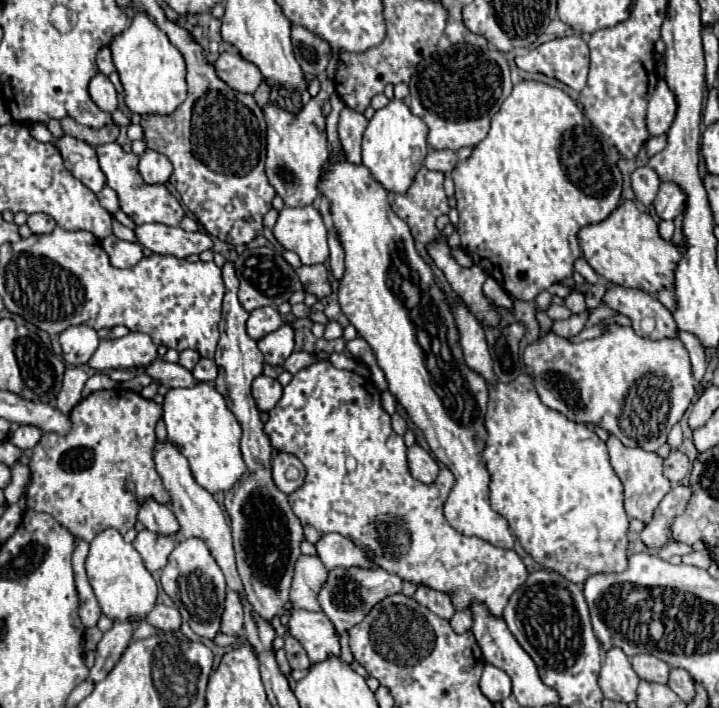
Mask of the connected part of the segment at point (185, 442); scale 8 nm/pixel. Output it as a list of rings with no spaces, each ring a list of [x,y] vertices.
[[[199,382],[193,388],[169,390],[163,402],[163,420],[167,426],[167,440],[189,460],[193,478],[207,492],[227,492],[241,478],[245,472],[245,462],[239,450],[241,424],[215,386]]]

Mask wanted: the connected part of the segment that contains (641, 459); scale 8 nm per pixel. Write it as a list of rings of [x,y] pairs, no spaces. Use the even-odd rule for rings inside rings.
[[[609,434],[607,448],[609,448],[611,464],[625,486],[625,512],[627,512],[627,516],[637,518],[645,524],[651,522],[655,508],[659,506],[663,496],[671,490],[669,480],[663,476],[663,458],[657,452],[647,452],[641,448],[623,446],[619,438],[613,438],[613,434]]]

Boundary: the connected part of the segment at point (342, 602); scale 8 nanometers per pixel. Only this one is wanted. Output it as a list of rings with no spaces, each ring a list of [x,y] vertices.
[[[335,568],[335,570],[329,570],[327,584],[319,592],[319,604],[321,604],[321,610],[335,624],[337,634],[343,634],[345,630],[359,624],[367,616],[367,612],[377,602],[381,602],[385,596],[401,592],[401,584],[403,584],[403,580],[399,576],[389,574],[381,568],[377,568],[377,570],[371,570],[371,568],[349,568],[349,570]]]

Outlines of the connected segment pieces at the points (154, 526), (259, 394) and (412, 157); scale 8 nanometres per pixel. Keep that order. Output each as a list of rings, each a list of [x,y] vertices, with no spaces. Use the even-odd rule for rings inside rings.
[[[147,498],[145,502],[141,502],[137,520],[143,522],[145,528],[157,534],[177,534],[179,532],[177,518],[173,518],[173,512],[169,510],[169,502],[159,504],[159,502],[153,502],[153,498]]]
[[[261,374],[253,380],[253,398],[255,398],[259,410],[269,412],[281,398],[281,390],[283,390],[281,384],[275,378],[269,378],[265,374]]]
[[[391,98],[385,108],[375,110],[363,134],[361,158],[363,164],[371,170],[373,178],[381,182],[385,190],[403,194],[411,186],[413,176],[421,168],[425,156],[427,156],[427,126],[421,118],[417,118],[409,110],[409,106],[403,100]]]

